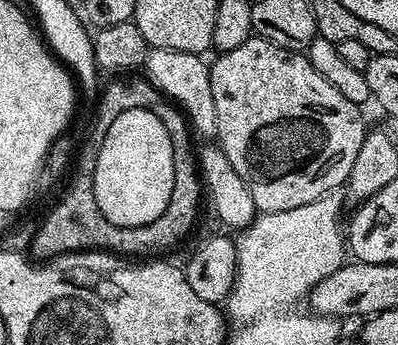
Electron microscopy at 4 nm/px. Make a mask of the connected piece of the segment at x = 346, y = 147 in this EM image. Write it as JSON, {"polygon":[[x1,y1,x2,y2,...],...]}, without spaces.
{"polygon":[[249,38,218,58,210,64,213,105,217,105,217,139,233,169,253,193,256,208,263,213,297,209,297,205,320,199,326,191,342,188,351,175,353,161,357,161,365,134,360,104,345,101,313,69,306,54,286,51,268,39]]}

